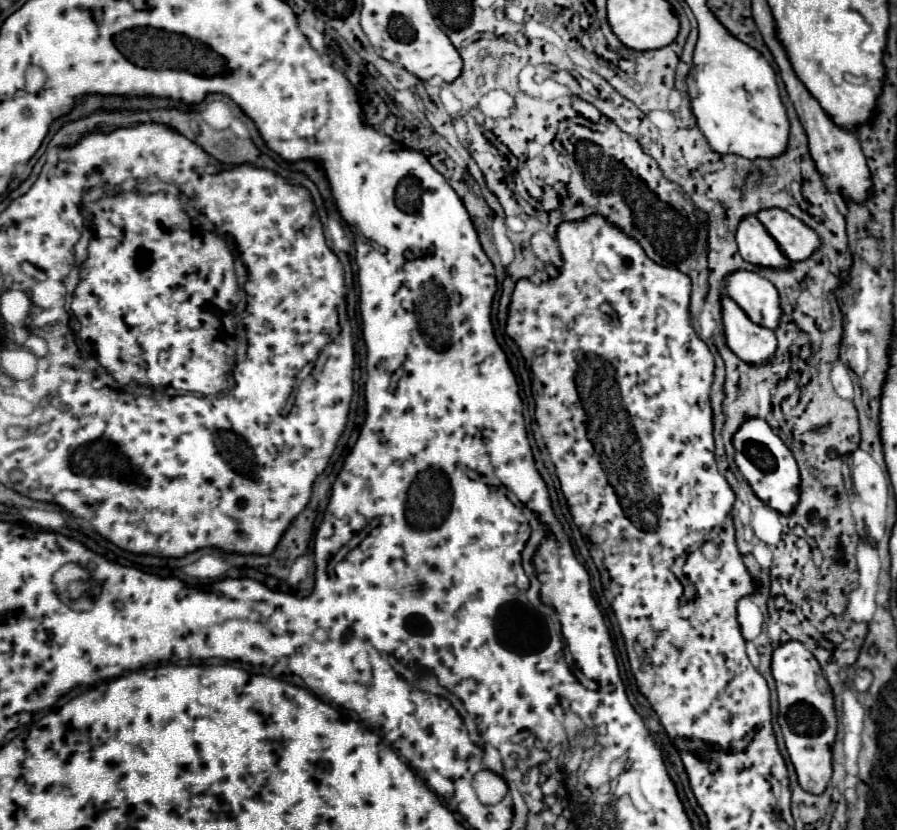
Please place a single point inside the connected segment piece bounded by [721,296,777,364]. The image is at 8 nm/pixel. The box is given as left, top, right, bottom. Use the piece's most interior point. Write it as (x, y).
(755, 344)

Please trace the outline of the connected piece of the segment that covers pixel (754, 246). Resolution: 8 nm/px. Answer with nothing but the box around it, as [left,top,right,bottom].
[735,214,791,268]

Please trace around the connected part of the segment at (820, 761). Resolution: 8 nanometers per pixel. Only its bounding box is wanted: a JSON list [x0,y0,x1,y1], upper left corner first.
[771,640,837,794]

